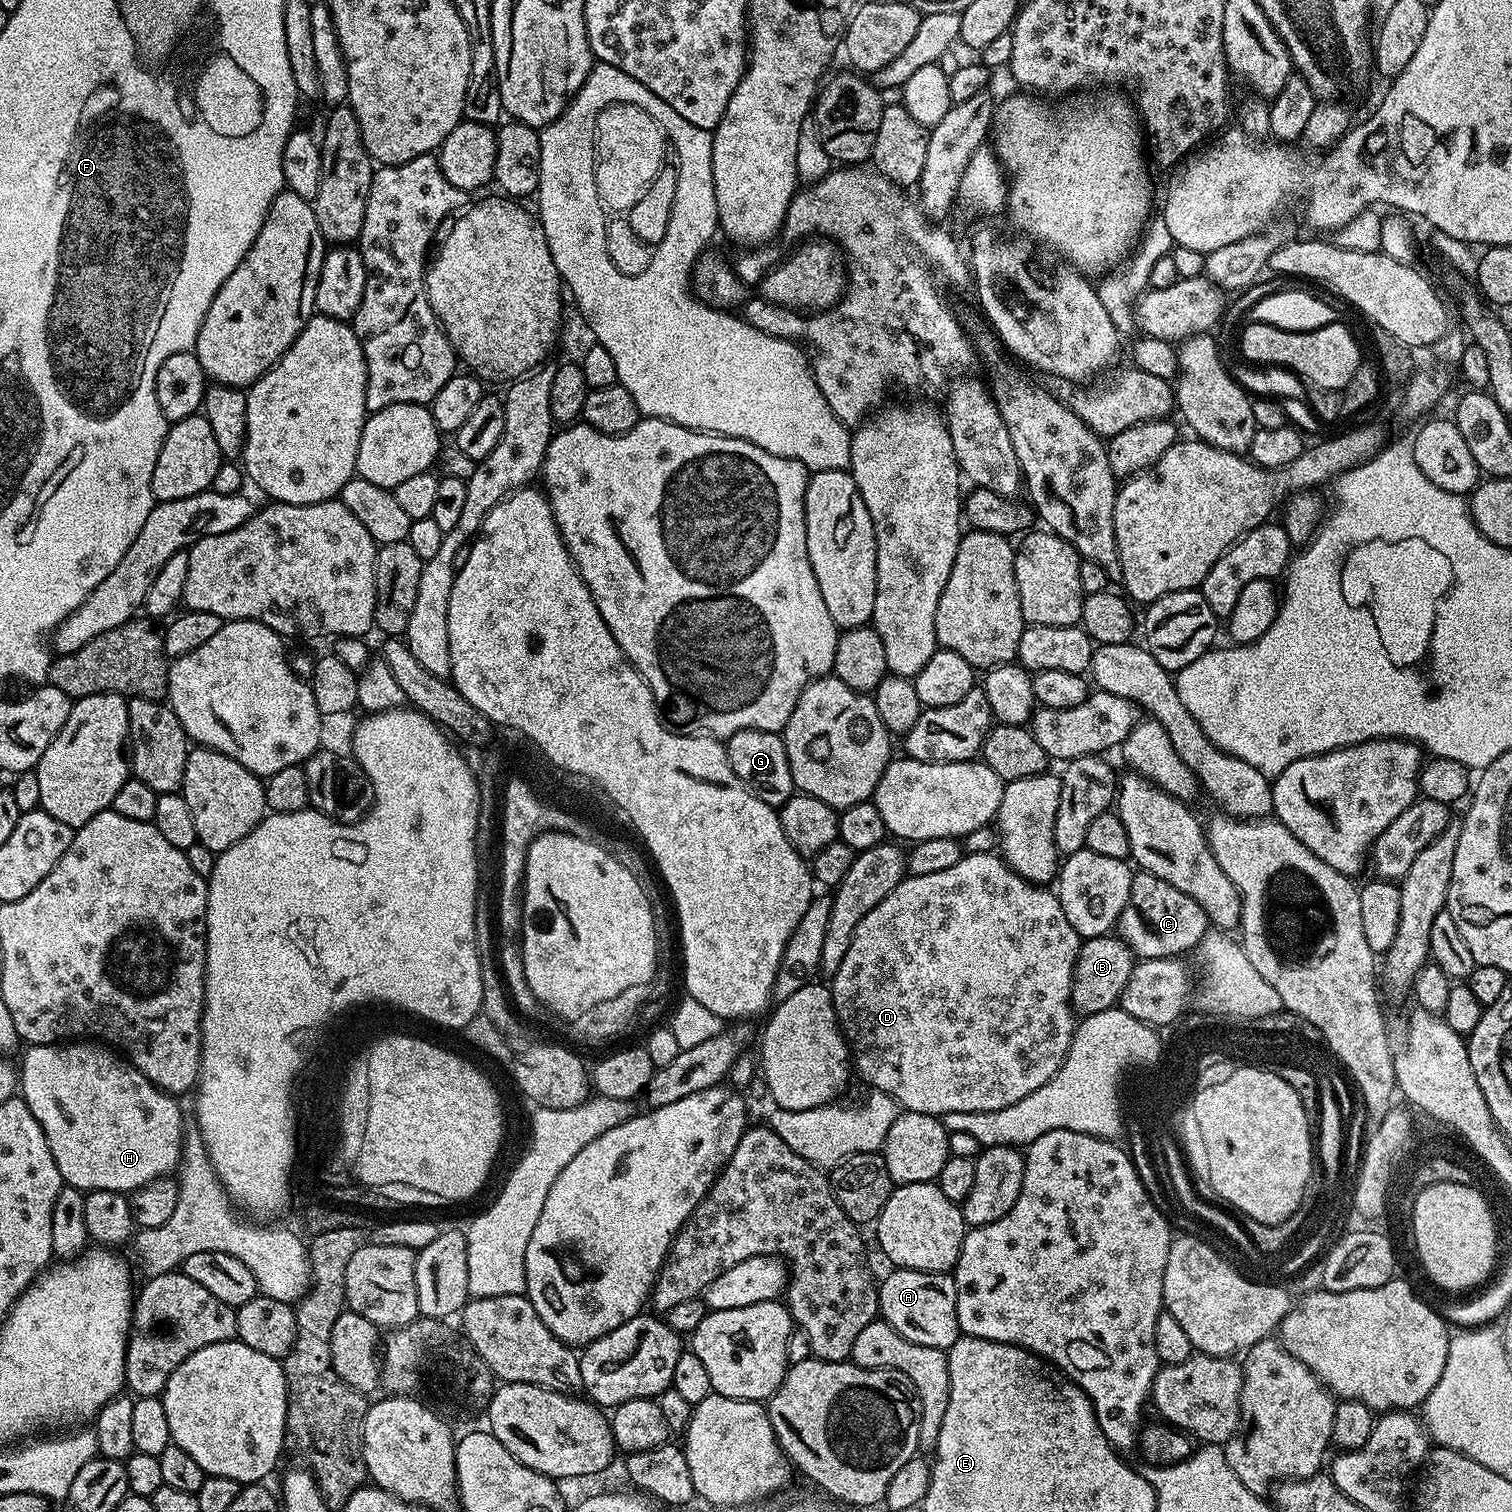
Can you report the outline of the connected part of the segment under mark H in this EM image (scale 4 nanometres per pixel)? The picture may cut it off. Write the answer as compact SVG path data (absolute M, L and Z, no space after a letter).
M57 1042L54 1044L34 1044L27 1049L24 1061L18 1064L18 1088L26 1106L30 1106L30 1114L38 1118L38 1126L42 1126L42 1134L46 1134L46 1142L50 1146L50 1154L54 1154L54 1162L58 1166L58 1174L70 1188L79 1188L87 1194L94 1190L114 1190L131 1194L136 1189L152 1180L168 1178L180 1167L180 1153L184 1151L184 1116L176 1105L177 1097L162 1091L157 1084L151 1084L123 1055L117 1054L111 1047L100 1042Z

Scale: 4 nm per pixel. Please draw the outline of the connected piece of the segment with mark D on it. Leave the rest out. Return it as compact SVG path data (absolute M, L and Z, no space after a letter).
M995 851L961 855L958 866L950 866L950 870L941 870L939 874L905 875L903 882L894 886L894 890L890 890L890 894L886 894L886 898L882 898L882 902L878 902L878 906L874 906L874 910L870 910L870 914L866 914L862 918L862 922L858 922L858 930L854 930L850 950L846 950L846 958L842 958L842 966L838 966L838 970L830 980L832 1005L836 1011L836 1018L840 1022L840 1031L843 1032L844 1039L848 1041L855 1071L856 1068L860 1071L860 1076L869 1084L867 1086L869 1089L890 1094L890 1098L894 1098L901 1109L937 1118L943 1118L946 1114L954 1114L955 1112L1002 1110L1006 1106L1014 1106L1014 1102L1022 1102L1022 1098L1026 1098L1026 1094L1034 1094L1034 1090L1046 1086L1046 1082L1050 1082L1054 1078L1054 1074L1058 1074L1058 1070L1072 1045L1072 1036L1076 1032L1078 1023L1077 1017L1072 1011L1072 975L1074 974L1076 959L1080 953L1081 943L1082 938L1076 933L1074 926L1070 926L1070 921L1066 919L1066 910L1062 910L1062 902L1056 896L1055 891L1051 887L1031 884L1029 880L1023 880L1005 862L1003 855L997 854Z

